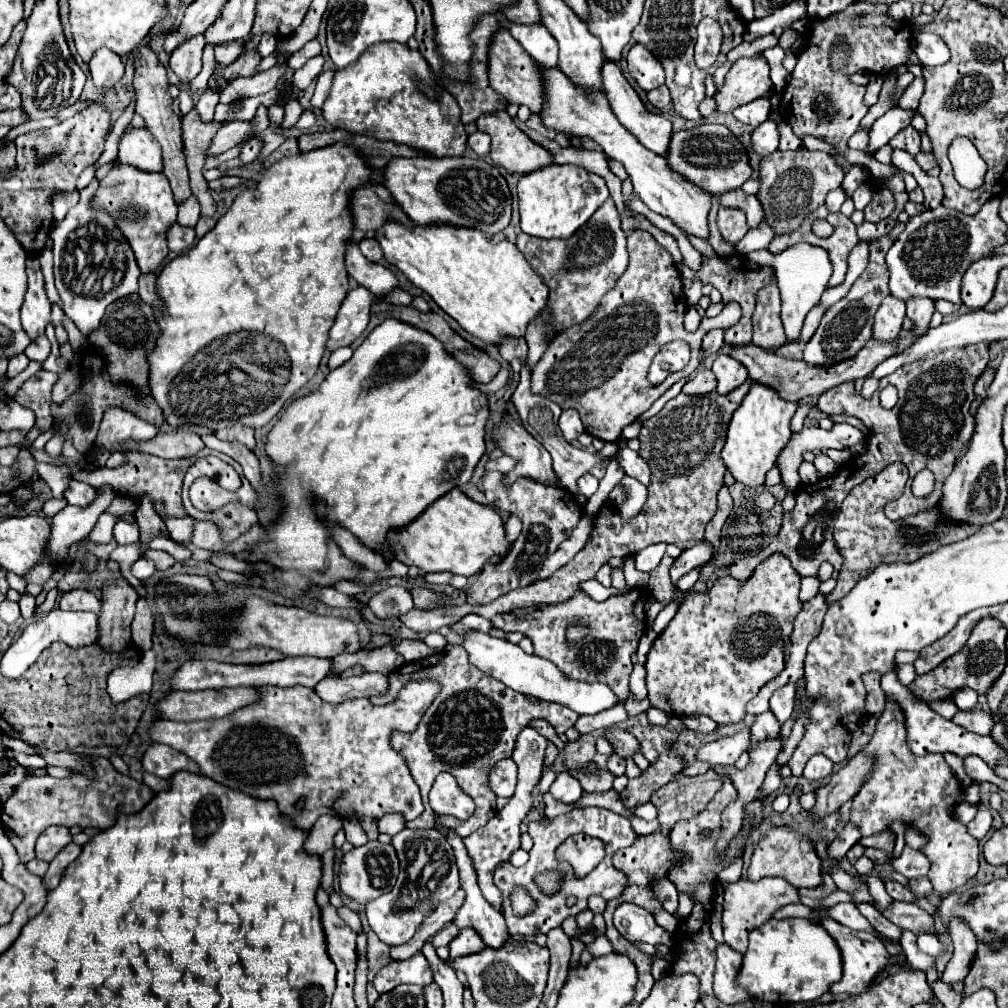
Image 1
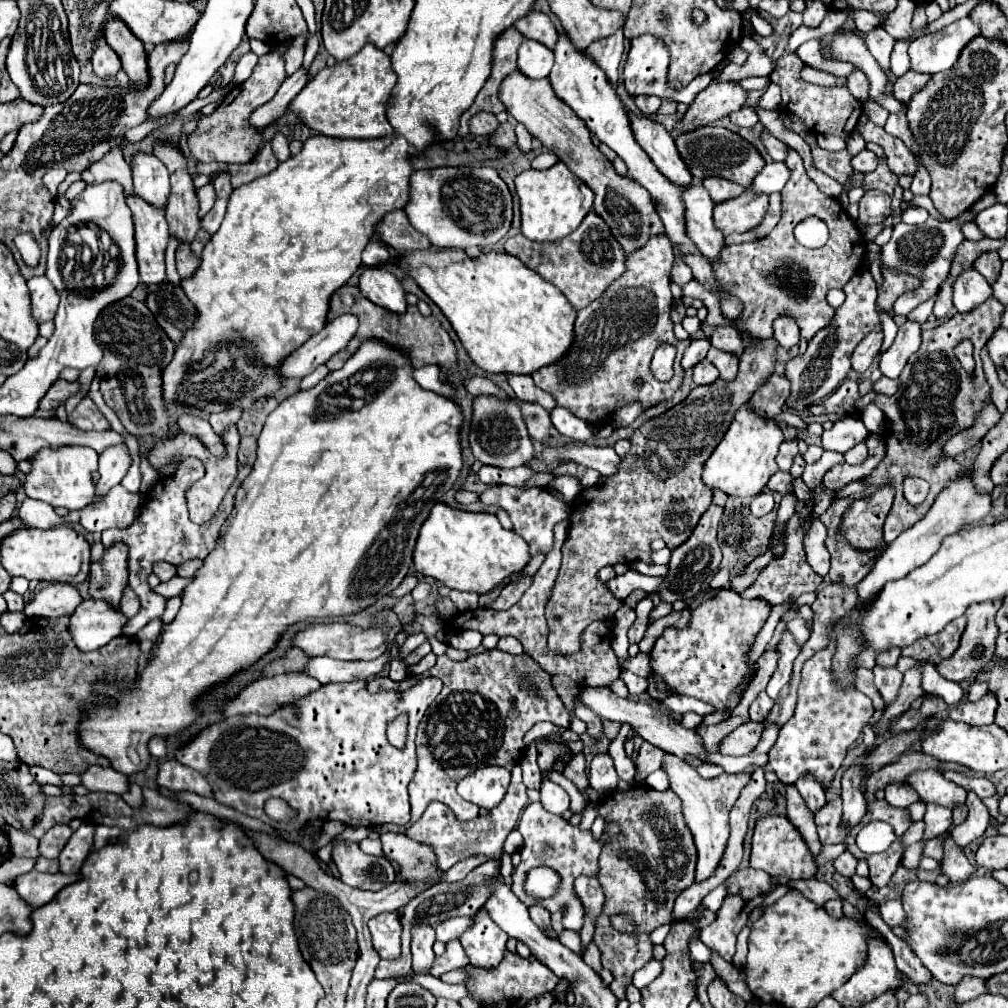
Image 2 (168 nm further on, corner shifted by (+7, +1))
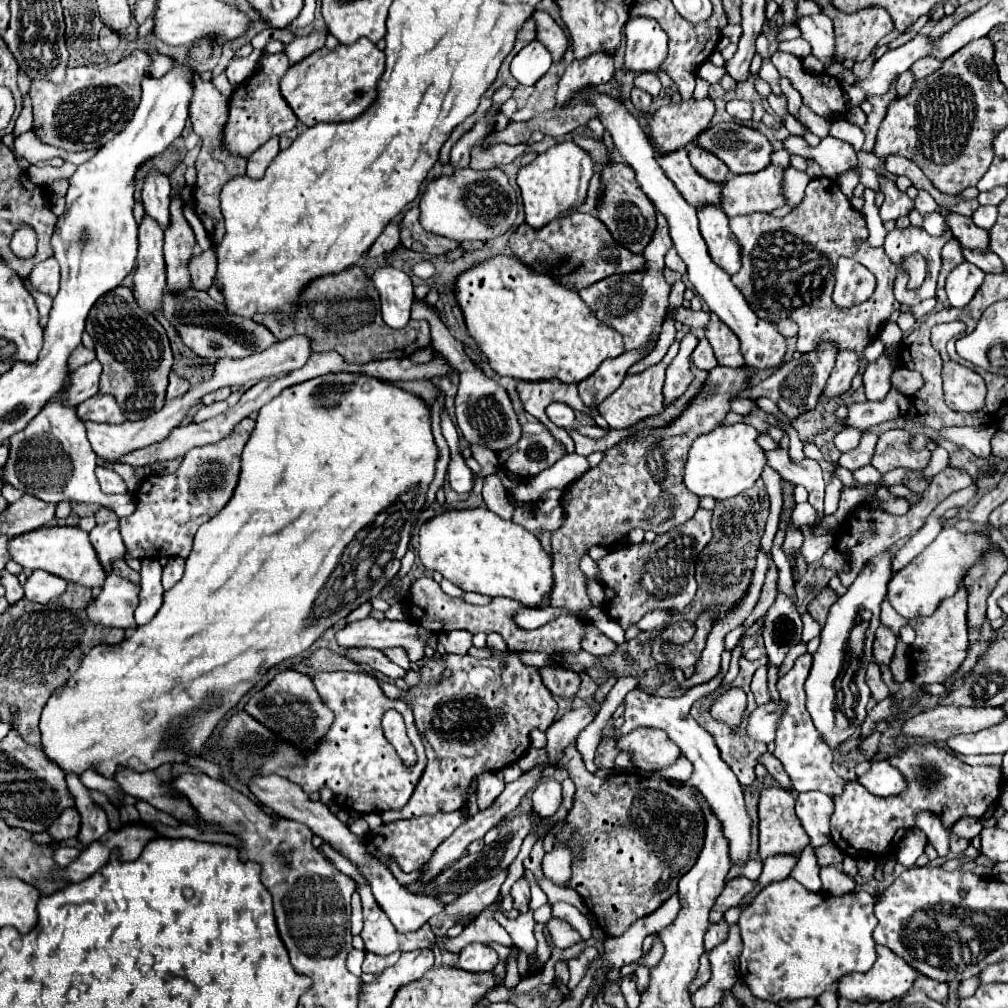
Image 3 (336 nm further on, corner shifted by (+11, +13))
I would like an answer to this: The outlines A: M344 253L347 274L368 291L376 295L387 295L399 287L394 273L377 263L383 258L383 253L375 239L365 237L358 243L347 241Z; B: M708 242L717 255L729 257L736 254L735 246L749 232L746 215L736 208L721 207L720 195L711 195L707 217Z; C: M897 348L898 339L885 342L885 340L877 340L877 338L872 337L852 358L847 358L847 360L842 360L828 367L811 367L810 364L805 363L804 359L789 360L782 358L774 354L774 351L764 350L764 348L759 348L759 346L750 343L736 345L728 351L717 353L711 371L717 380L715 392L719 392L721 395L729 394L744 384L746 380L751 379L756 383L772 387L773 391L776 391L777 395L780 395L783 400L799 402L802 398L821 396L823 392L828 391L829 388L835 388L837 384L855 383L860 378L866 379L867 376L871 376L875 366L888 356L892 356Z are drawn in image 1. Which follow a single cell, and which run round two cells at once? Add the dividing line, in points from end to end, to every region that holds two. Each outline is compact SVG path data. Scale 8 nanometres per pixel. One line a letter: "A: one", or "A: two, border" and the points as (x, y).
A: two, border (357, 243), (361, 252), (368, 259), (376, 263)
B: two, border (721, 207), (716, 212), (716, 226), (720, 235), (734, 247)
C: two, border (728, 351), (747, 370), (749, 378)

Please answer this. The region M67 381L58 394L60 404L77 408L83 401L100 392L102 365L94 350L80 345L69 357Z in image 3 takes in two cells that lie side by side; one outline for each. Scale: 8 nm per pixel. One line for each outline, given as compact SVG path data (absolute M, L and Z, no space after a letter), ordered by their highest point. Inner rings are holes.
M80 345L76 352L73 352L69 357L68 368L75 371L78 367L81 367L84 363L88 363L96 359L96 352L94 350L87 349L84 345Z
M99 360L84 363L75 371L69 370L67 381L58 394L60 404L77 408L83 401L100 392L102 365Z

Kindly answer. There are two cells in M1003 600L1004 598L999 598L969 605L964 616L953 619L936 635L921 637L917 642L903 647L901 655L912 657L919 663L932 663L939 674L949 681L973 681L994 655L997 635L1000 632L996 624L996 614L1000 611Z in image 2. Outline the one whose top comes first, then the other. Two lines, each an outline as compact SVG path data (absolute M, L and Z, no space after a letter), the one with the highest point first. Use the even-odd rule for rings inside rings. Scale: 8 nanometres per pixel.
M999 598L992 601L973 603L967 607L964 613L964 617L967 618L967 625L957 651L954 651L949 659L941 660L941 664L936 666L936 670L942 677L953 682L973 681L981 668L985 668L989 664L994 655L997 635L1000 632L996 624L996 614L1000 611L1003 600L1004 598Z
M964 616L953 619L936 635L921 637L917 642L903 647L901 655L912 657L919 663L932 663L937 666L941 664L941 660L949 659L957 651L966 625L967 618Z

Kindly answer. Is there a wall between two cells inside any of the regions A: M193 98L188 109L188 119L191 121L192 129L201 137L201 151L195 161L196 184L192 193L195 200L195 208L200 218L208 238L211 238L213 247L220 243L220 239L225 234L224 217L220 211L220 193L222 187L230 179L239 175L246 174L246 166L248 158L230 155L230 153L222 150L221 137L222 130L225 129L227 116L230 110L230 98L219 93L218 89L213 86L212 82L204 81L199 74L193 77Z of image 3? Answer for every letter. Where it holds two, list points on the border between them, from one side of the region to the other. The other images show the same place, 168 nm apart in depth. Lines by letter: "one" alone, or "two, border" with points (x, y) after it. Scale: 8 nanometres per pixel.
A: one

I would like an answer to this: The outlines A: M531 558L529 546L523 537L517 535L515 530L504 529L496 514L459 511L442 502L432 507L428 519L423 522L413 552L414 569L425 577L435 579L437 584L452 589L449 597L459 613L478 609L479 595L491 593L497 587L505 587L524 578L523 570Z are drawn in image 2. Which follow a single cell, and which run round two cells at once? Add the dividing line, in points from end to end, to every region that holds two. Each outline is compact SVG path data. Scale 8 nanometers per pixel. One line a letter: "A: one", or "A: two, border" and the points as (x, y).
A: two, border (452, 590), (465, 590), (475, 592), (478, 595)

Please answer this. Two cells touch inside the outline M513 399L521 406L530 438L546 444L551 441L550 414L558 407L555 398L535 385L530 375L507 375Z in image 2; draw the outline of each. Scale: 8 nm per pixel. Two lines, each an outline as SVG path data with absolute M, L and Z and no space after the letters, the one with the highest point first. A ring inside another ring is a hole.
M507 375L507 382L510 390L514 392L513 399L515 400L539 405L550 414L555 407L558 407L555 398L537 387L530 375Z
M515 400L515 402L521 406L530 438L541 441L543 444L550 442L549 433L552 428L550 413L545 411L544 407L534 403L525 403L519 400Z

